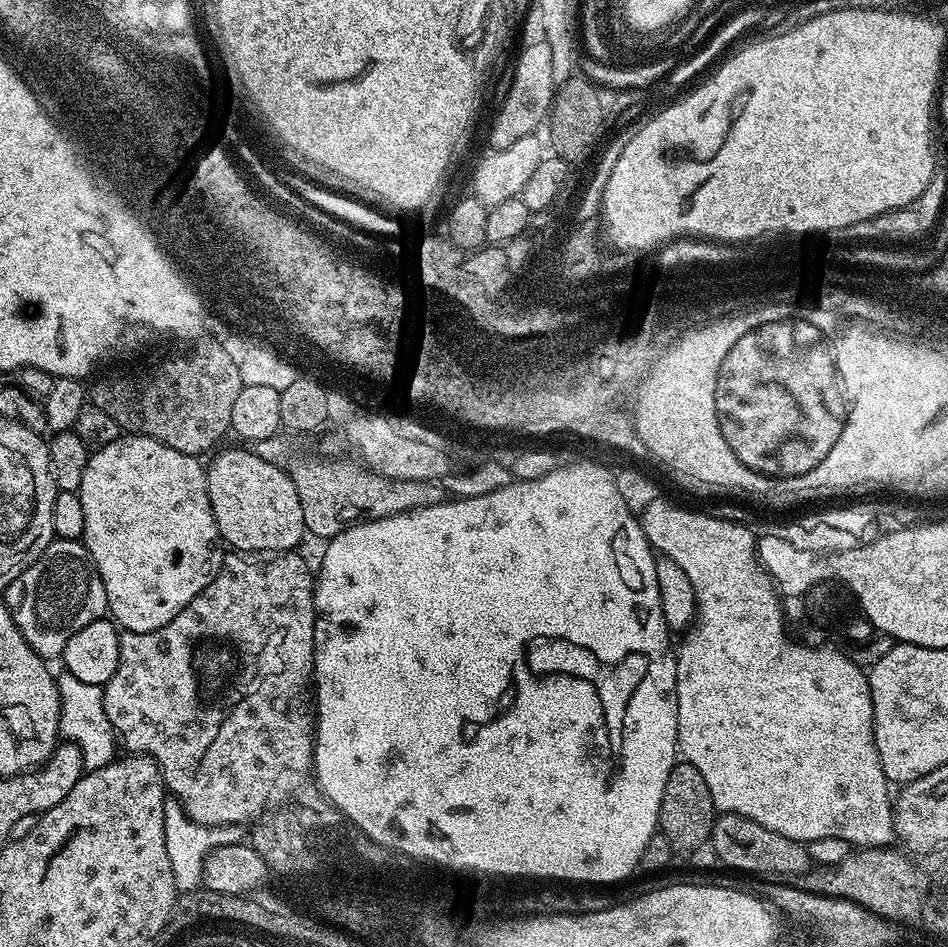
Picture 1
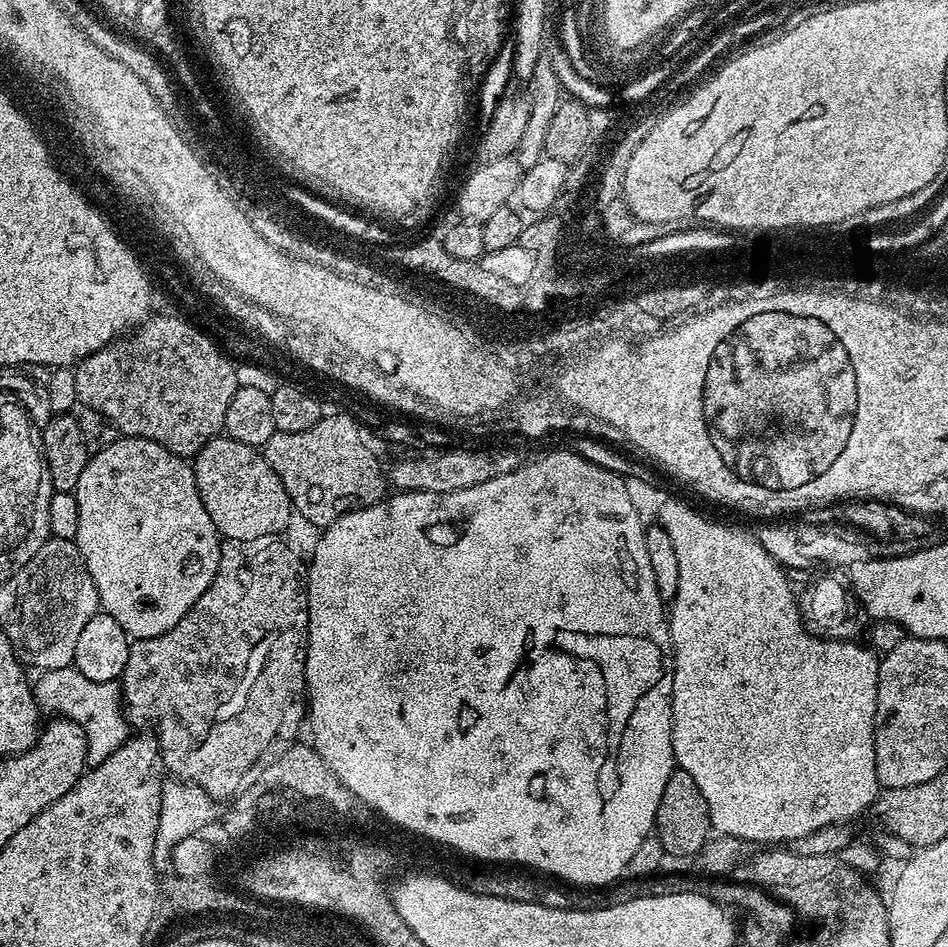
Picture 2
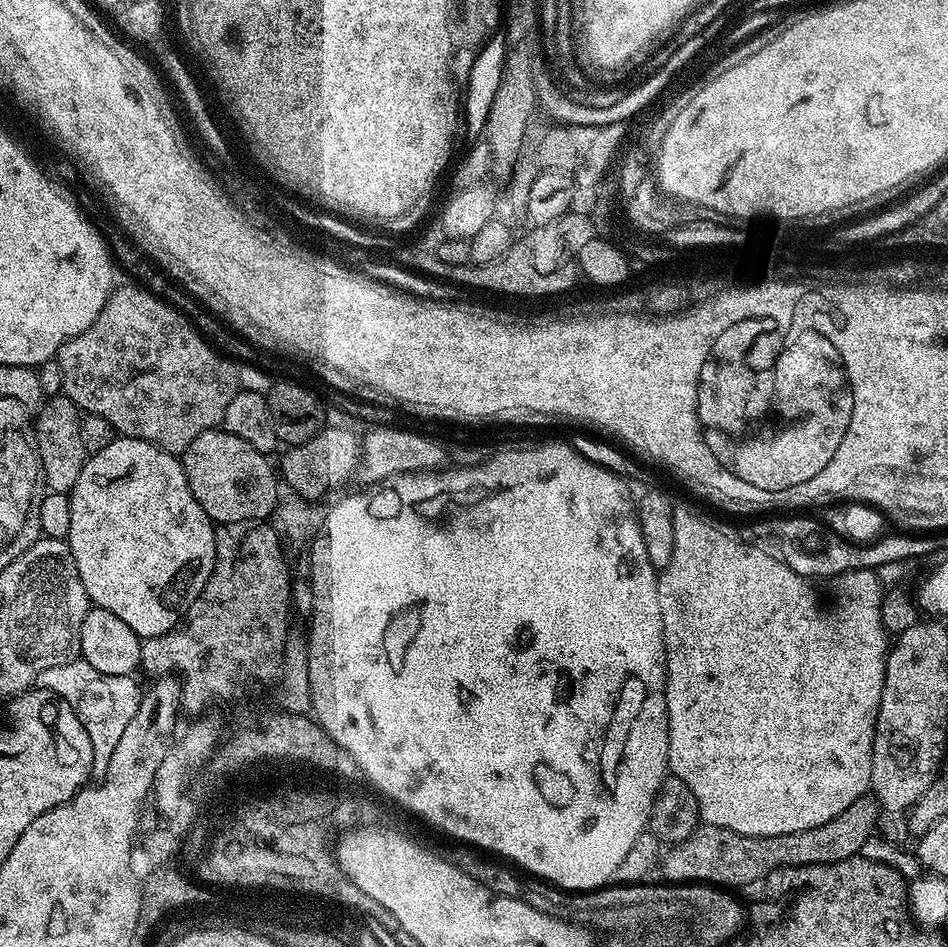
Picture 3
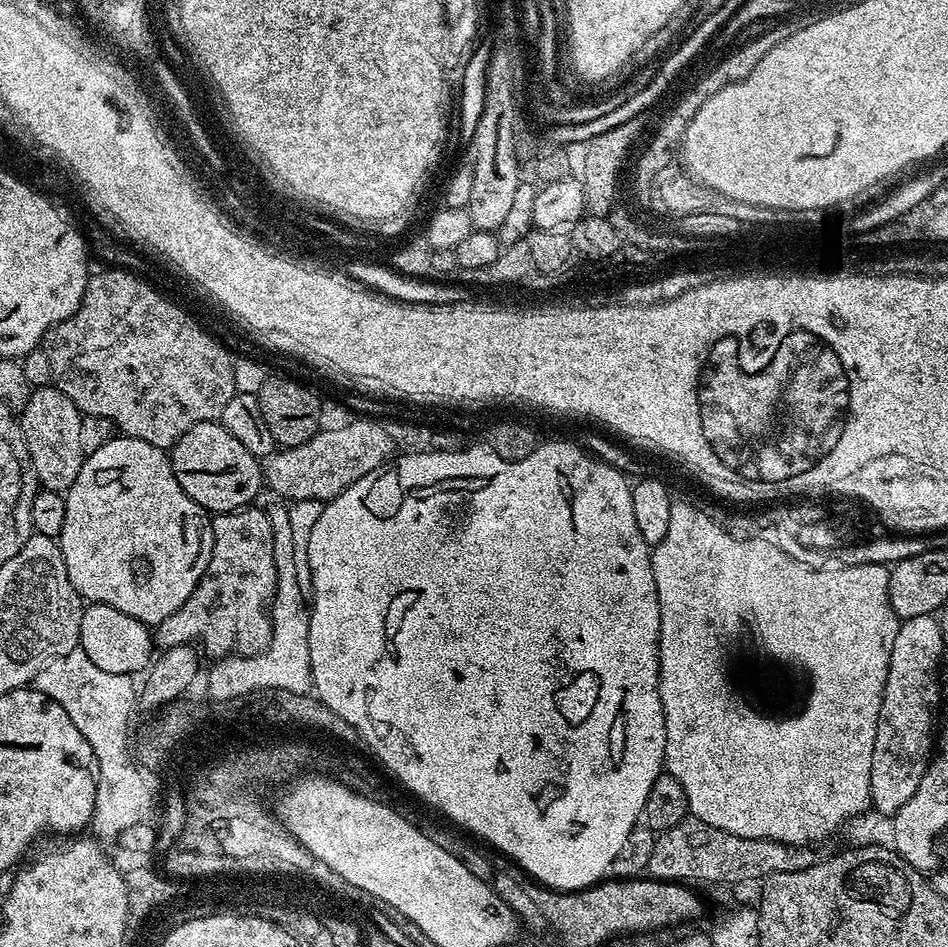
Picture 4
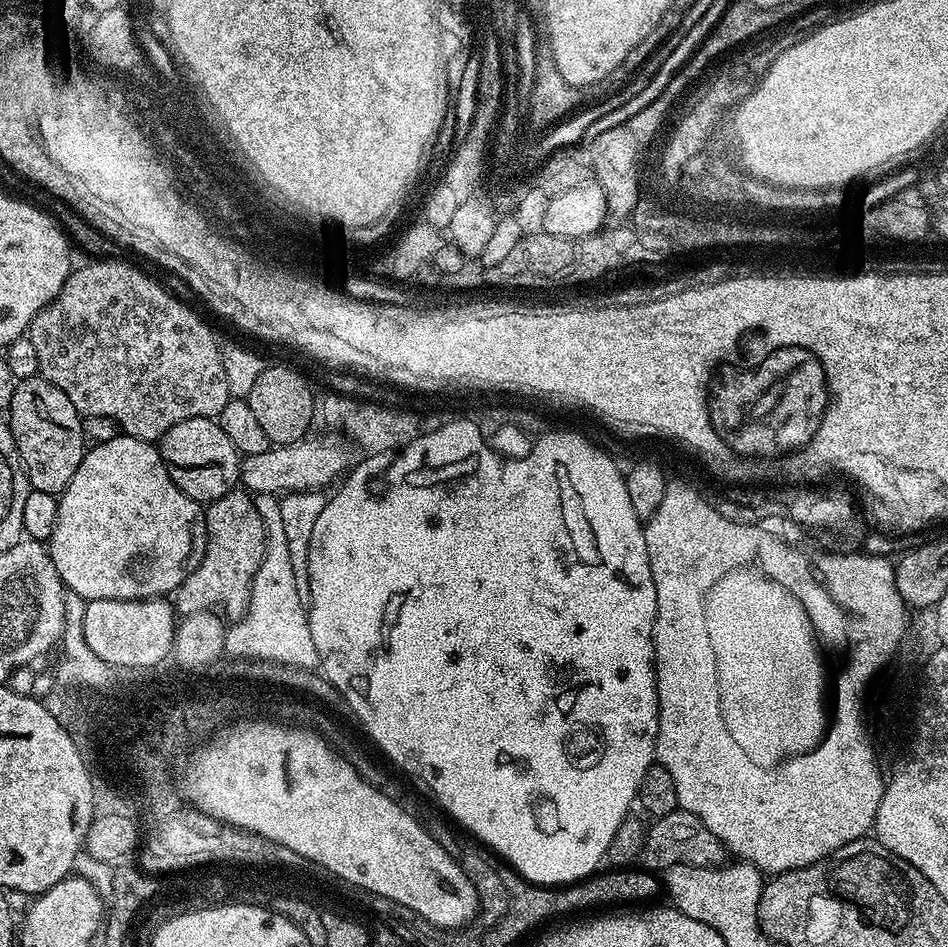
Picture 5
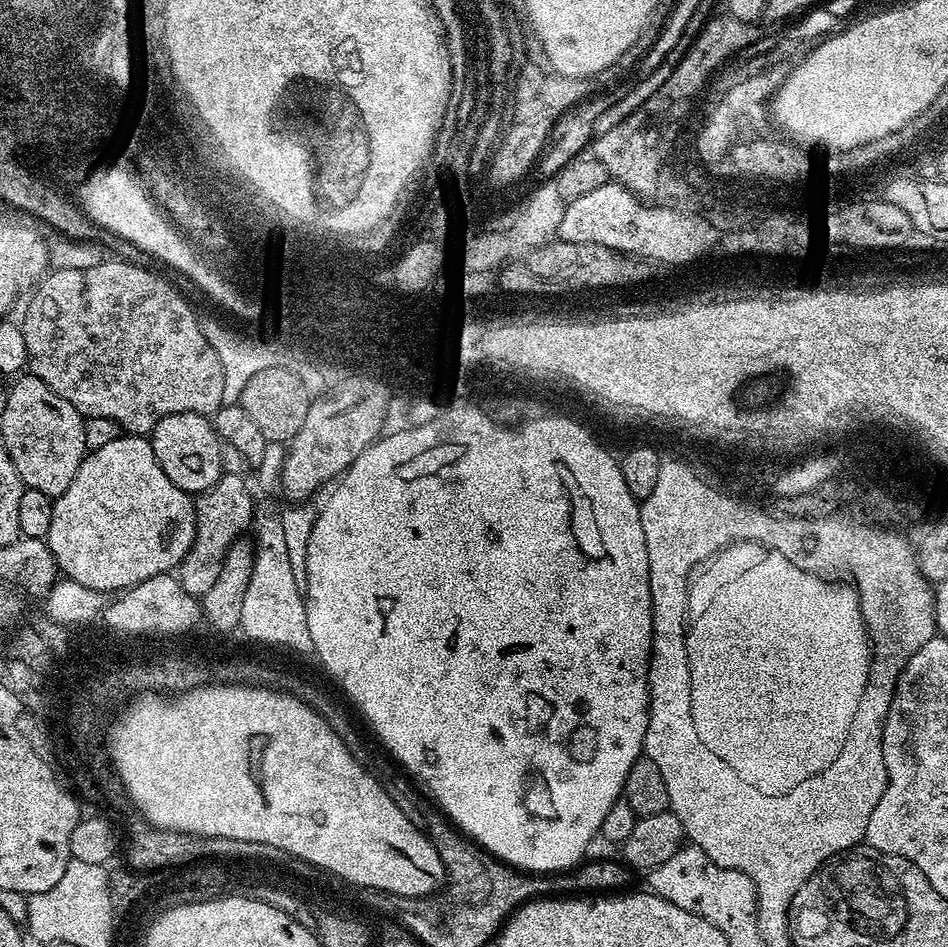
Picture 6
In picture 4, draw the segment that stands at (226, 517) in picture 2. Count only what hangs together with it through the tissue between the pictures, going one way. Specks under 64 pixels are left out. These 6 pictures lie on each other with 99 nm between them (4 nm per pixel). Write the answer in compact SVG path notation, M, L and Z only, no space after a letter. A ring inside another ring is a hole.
M214 420L190 426L190 430L186 430L186 434L172 445L170 459L178 486L182 486L188 497L209 514L236 512L239 508L249 507L260 488L265 487L261 461L250 454L250 450L246 450L230 430Z

